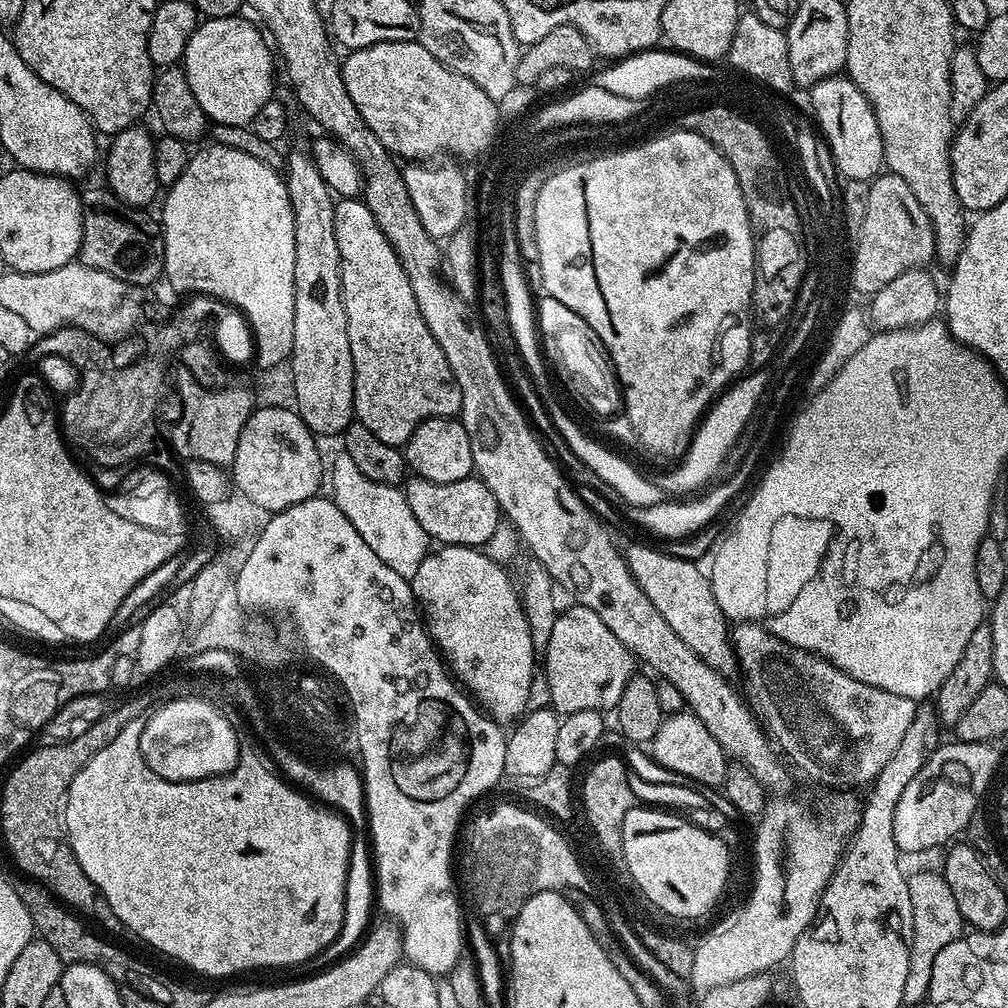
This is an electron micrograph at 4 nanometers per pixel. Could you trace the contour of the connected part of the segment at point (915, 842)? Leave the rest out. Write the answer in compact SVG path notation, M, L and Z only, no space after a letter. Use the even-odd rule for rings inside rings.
M941 743L936 752L930 754L926 766L922 766L922 770L918 770L914 778L910 778L906 790L902 790L902 796L898 798L898 806L894 806L894 842L900 851L939 849L939 844L947 845L956 838L951 836L956 836L969 827L968 814L975 804L977 793L983 788L984 780L988 779L989 772L993 769L993 760L999 756L999 753L991 743L951 743Z

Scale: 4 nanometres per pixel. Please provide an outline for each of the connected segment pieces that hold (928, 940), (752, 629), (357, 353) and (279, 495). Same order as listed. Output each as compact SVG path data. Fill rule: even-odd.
M937 871L920 873L918 880L922 882L922 886L908 886L911 902L912 940L910 967L906 974L906 985L903 990L905 1003L912 1004L912 1006L919 1005L928 994L930 978L933 976L934 958L950 942L956 940L964 930L961 912L958 910L954 894L951 893L950 886L946 885L943 875ZM936 898L938 898L938 902L944 902L944 898L948 898L950 906L942 904L942 910L938 910L938 912L944 912L946 916L932 916L932 912L936 914Z
M737 623L731 629L730 639L735 647L739 671L742 674L744 671L745 689L743 688L743 691L746 693L747 703L750 705L751 711L758 717L759 723L766 729L767 735L774 741L775 747L785 757L788 755L816 784L825 784L828 788L836 788L832 790L856 790L852 788L862 787L861 789L863 789L865 786L871 785L877 774L882 770L882 766L886 766L886 762L890 762L894 750L898 750L898 745L902 743L902 737L906 735L906 729L910 727L910 722L914 720L914 714L918 707L917 701L902 698L902 694L890 694L890 690L882 690L878 686L870 686L866 682L858 682L858 678L850 678L850 674L846 674L838 666L831 664L826 657L817 656L815 652L807 652L804 648L790 646L785 640L767 632L763 624Z
M340 198L336 200L336 209L334 210L334 238L338 240L338 258L340 259L340 281L342 282L342 294L344 295L344 309L346 310L346 326L350 334L350 354L354 358L354 416L359 423L374 434L374 438L382 438L382 442L394 444L397 446L407 445L408 440L414 434L414 430L423 420L431 420L433 416L455 417L460 410L462 394L450 366L446 362L446 354L438 346L434 334L426 326L422 314L418 310L418 302L414 302L414 290L410 290L410 278L406 278L406 270L402 268L402 262L396 251L392 248L378 226L374 214L364 205L360 198Z
M257 407L246 426L242 426L238 450L230 465L231 483L264 514L275 514L298 502L306 502L321 491L320 479L326 476L316 443L317 437L304 425L299 412Z

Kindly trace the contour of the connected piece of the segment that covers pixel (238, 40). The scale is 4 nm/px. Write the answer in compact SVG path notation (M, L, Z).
M239 15L217 20L205 19L192 33L184 51L182 67L190 82L190 90L194 90L194 98L198 98L198 106L202 106L209 121L215 123L217 120L220 124L251 125L254 114L258 114L258 110L262 110L262 106L266 106L266 102L274 96L272 92L273 49L259 27L256 29L250 21L242 19Z

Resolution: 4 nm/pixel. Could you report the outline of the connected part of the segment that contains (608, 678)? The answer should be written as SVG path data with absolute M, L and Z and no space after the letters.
M573 603L559 613L551 631L549 648L542 661L542 672L548 679L548 696L557 713L567 714L578 710L603 713L604 708L615 709L634 675L634 657L594 610Z

